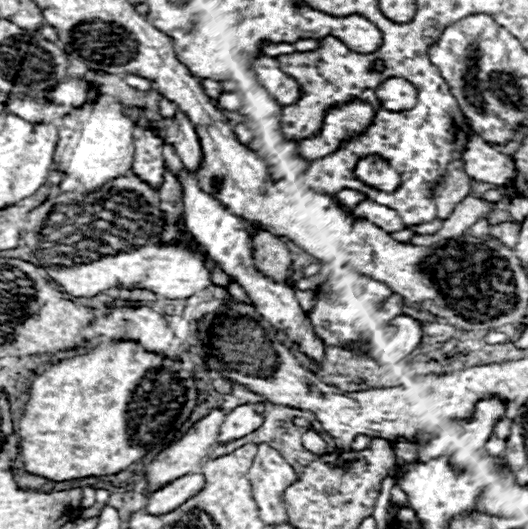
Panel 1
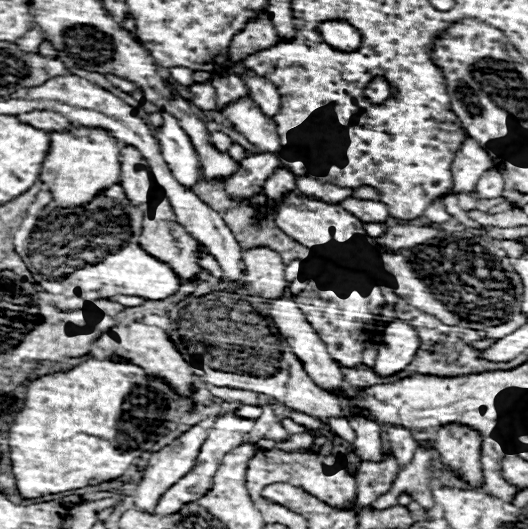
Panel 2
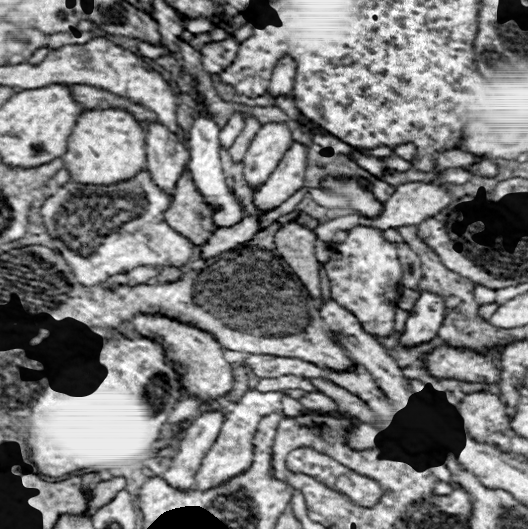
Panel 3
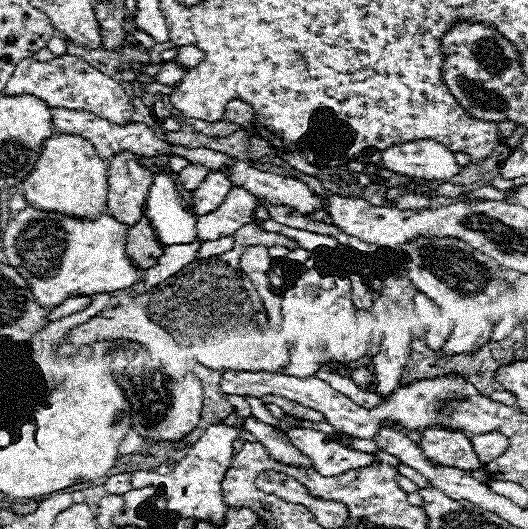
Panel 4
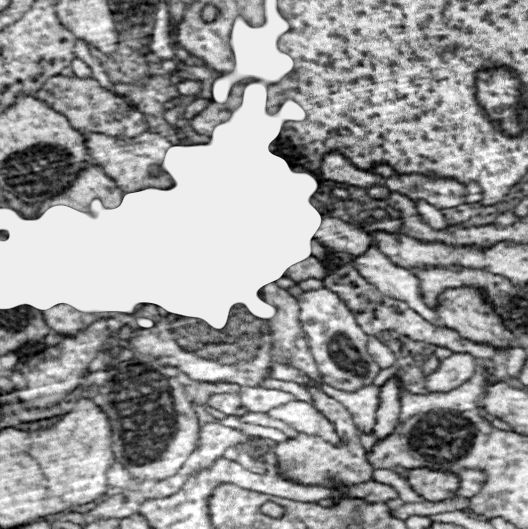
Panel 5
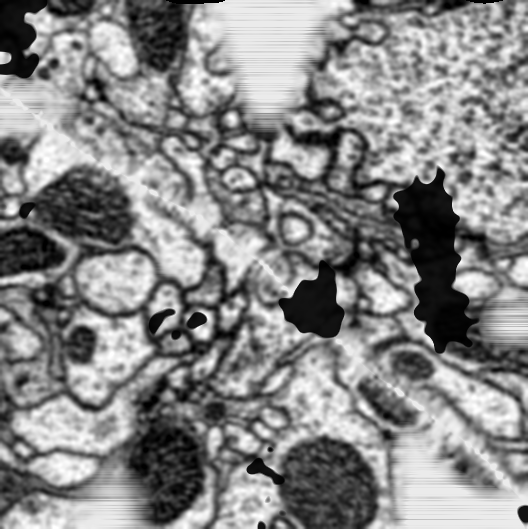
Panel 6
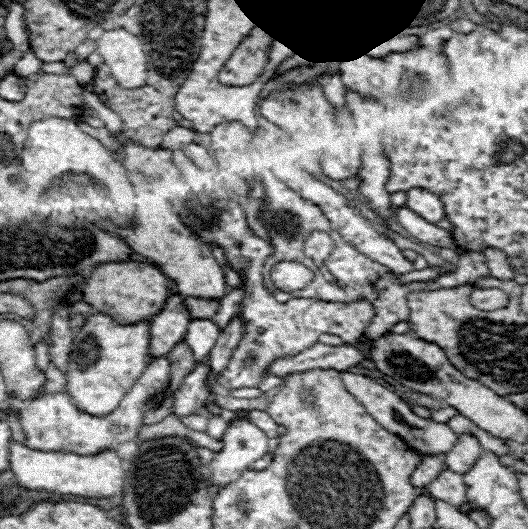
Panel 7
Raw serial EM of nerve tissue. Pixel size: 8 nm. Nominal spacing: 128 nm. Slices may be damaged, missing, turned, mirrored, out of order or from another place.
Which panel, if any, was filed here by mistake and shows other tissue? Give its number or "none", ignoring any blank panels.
none

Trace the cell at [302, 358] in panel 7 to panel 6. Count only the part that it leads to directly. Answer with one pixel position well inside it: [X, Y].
[355, 335]

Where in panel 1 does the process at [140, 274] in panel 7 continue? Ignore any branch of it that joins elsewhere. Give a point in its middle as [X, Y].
[96, 144]

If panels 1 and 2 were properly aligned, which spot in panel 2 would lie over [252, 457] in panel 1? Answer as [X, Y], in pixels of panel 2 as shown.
[250, 452]

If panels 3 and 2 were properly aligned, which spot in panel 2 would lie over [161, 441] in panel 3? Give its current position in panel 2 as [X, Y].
[129, 475]

